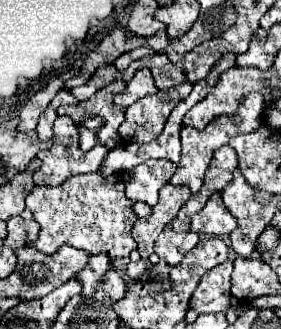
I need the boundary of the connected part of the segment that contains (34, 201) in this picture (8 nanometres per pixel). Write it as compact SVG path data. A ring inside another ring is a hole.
M81 174L67 178L57 188L33 188L25 200L33 218L39 222L39 238L33 244L43 254L55 254L63 244L81 248L89 254L105 254L111 262L129 258L137 250L131 228L137 216L131 212L133 202L125 196L121 178L97 178L97 174Z

